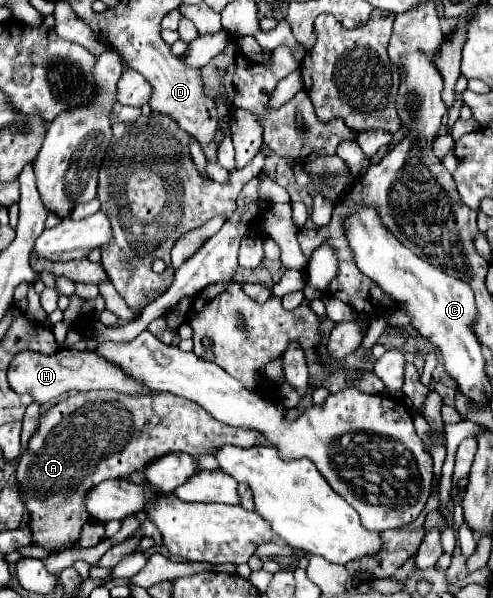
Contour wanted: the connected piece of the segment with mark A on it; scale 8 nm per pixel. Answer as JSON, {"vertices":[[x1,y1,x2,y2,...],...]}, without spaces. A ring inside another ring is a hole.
{"vertices":[[99,391,95,399,87,399,87,393,61,397,59,403,47,409,37,433,33,433,17,461,17,489,25,501,31,531,35,531,35,545,49,553,77,545,83,525,91,521,83,507,83,495,103,479,125,479,169,451,185,451,199,457,213,455,215,447,223,445,253,447,259,439,257,431,217,423,197,403,171,393,129,397,115,391]]}

